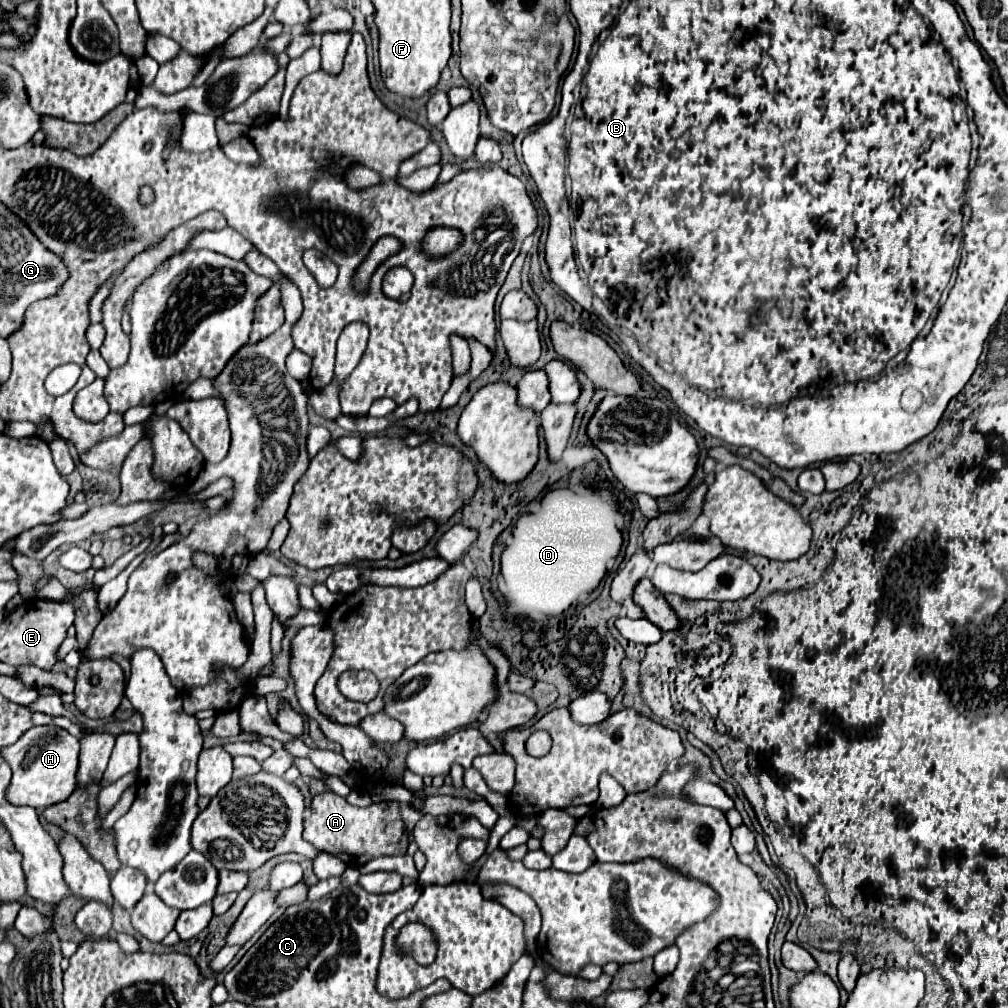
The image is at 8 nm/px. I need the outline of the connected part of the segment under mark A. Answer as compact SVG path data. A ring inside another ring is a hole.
M325 792L311 800L309 812L311 814L305 820L303 840L313 844L317 850L325 850L337 856L345 864L353 862L353 868L361 868L373 858L389 856L389 846L393 856L407 852L409 832L401 820L397 802L381 802L381 804L371 804L367 808L357 808L351 806L345 798L333 792Z

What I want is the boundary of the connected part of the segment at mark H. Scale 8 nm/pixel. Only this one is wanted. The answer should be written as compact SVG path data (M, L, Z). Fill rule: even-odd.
M53 724L33 726L13 746L3 748L1 754L13 770L13 778L7 788L7 798L11 798L11 804L15 806L31 806L35 810L43 810L47 806L67 800L77 788L79 740L67 730L61 730Z

